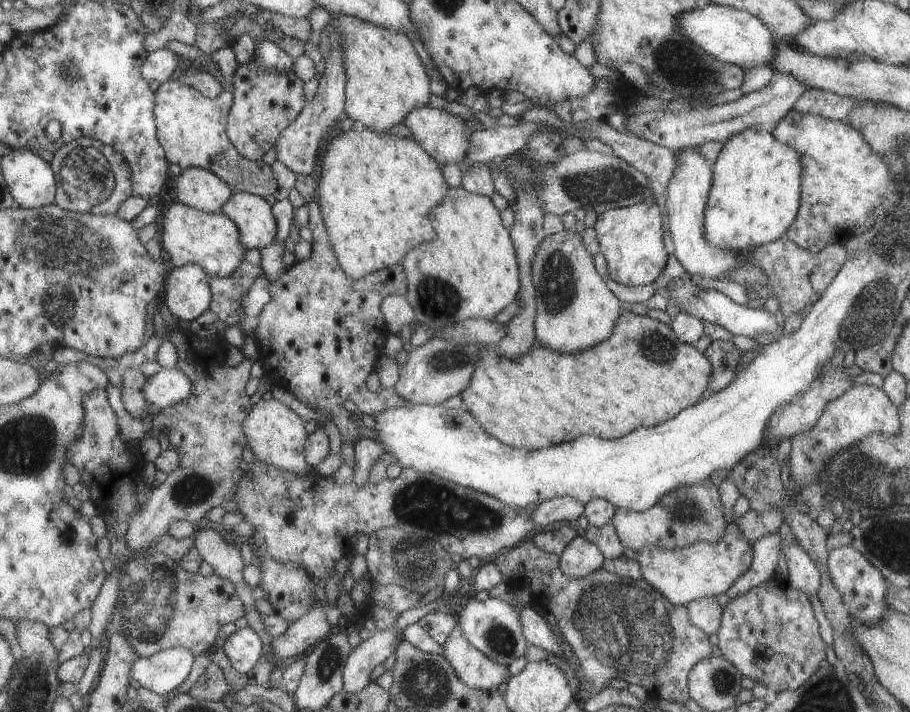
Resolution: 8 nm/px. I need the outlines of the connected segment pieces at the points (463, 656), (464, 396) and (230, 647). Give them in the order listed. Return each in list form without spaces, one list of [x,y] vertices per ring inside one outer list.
[[[457,623],[445,640],[441,655],[450,663],[455,675],[466,684],[479,690],[496,688],[502,682],[507,682],[507,666],[502,666],[487,658],[482,651],[471,646],[463,638],[461,626]]]
[[[627,311],[620,314],[610,338],[577,354],[557,354],[534,344],[519,358],[507,360],[499,358],[494,346],[482,346],[470,382],[460,395],[462,408],[487,434],[510,448],[541,450],[569,442],[579,434],[619,438],[637,426],[665,422],[705,397],[712,370],[710,360],[697,352],[695,346],[676,340],[669,325]]]
[[[250,627],[236,629],[226,640],[219,641],[218,645],[231,662],[233,670],[238,673],[246,674],[262,657],[262,640]]]

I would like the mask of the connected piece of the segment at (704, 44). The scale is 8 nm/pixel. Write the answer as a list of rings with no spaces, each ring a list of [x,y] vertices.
[[[708,4],[701,10],[689,10],[677,16],[677,28],[685,38],[697,44],[709,56],[721,60],[724,64],[734,66],[757,68],[757,66],[770,67],[775,56],[777,39],[771,35],[771,30],[761,21],[751,16],[749,12],[736,10],[725,5]]]

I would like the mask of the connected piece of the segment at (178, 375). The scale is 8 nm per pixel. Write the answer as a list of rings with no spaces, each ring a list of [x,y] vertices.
[[[175,367],[162,368],[146,382],[147,401],[162,410],[191,396],[191,379]]]

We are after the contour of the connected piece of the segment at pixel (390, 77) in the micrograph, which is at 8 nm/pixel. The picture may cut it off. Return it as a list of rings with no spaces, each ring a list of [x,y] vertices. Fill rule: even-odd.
[[[332,16],[339,26],[339,40],[343,46],[343,65],[346,71],[345,102],[342,117],[359,122],[377,134],[401,124],[403,118],[415,108],[427,106],[429,80],[405,34],[351,18]]]

